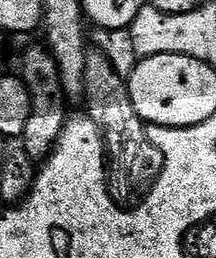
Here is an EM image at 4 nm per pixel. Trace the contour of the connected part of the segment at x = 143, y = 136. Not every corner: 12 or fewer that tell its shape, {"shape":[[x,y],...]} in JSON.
{"shape":[[86,57],[83,102],[104,136],[108,189],[139,205],[164,168],[126,79]]}

